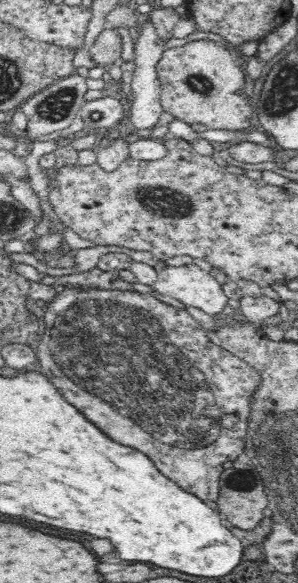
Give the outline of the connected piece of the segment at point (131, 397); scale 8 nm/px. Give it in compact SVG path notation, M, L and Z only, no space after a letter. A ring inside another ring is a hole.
M72 287L56 295L52 302L44 306L44 310L45 314L42 317L42 322L44 323L42 326L42 339L38 339L38 355L36 355L36 359L38 359L36 363L38 365L35 365L36 369L42 375L46 375L58 387L58 391L64 395L64 399L68 403L72 403L74 407L78 407L78 411L82 411L92 423L96 423L96 427L100 427L102 431L106 431L110 435L110 439L114 439L116 443L122 443L126 447L134 447L134 449L144 451L153 461L157 469L168 479L177 483L184 491L198 496L202 501L206 501L206 499L216 501L219 491L219 474L223 469L222 463L230 463L234 459L243 457L244 454L246 421L248 421L248 415L250 415L251 410L250 395L260 385L258 372L252 366L248 365L248 363L242 361L242 359L212 342L209 336L206 335L206 330L186 310L170 306L150 296L150 294L140 294L140 291L79 289Z

